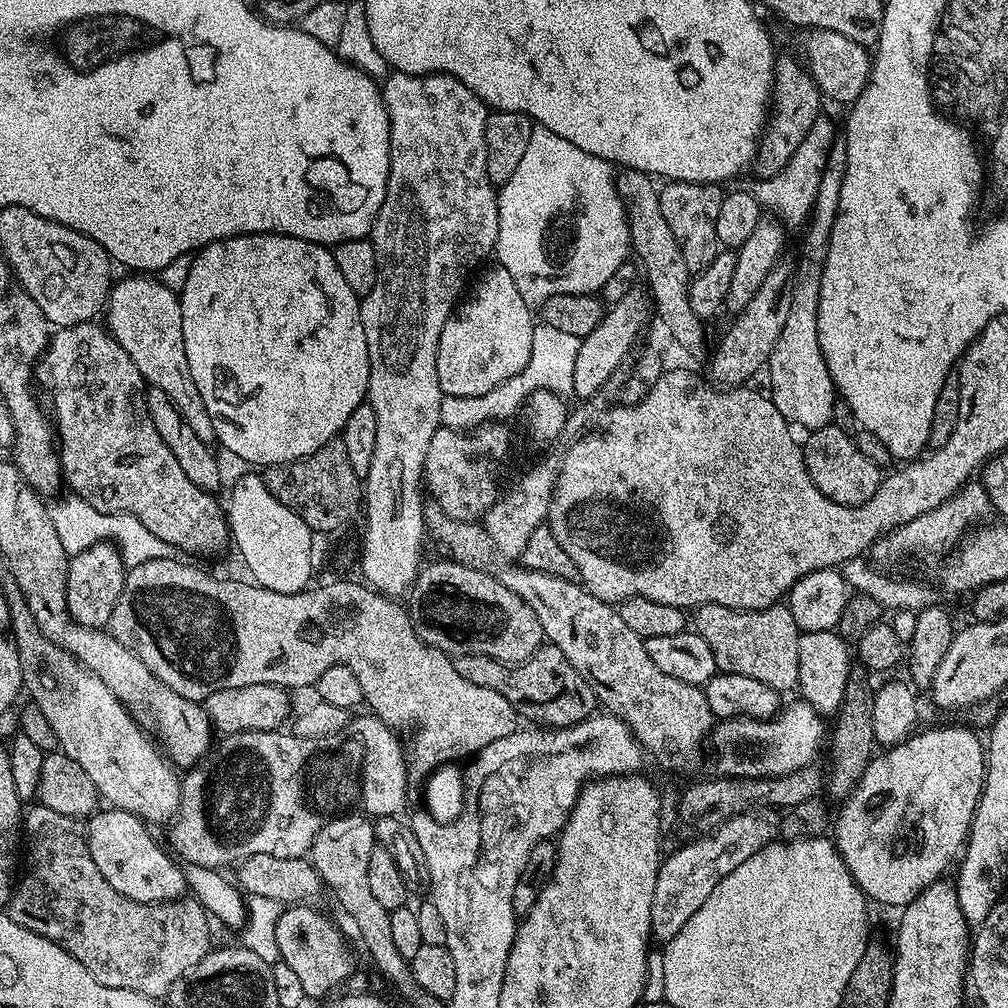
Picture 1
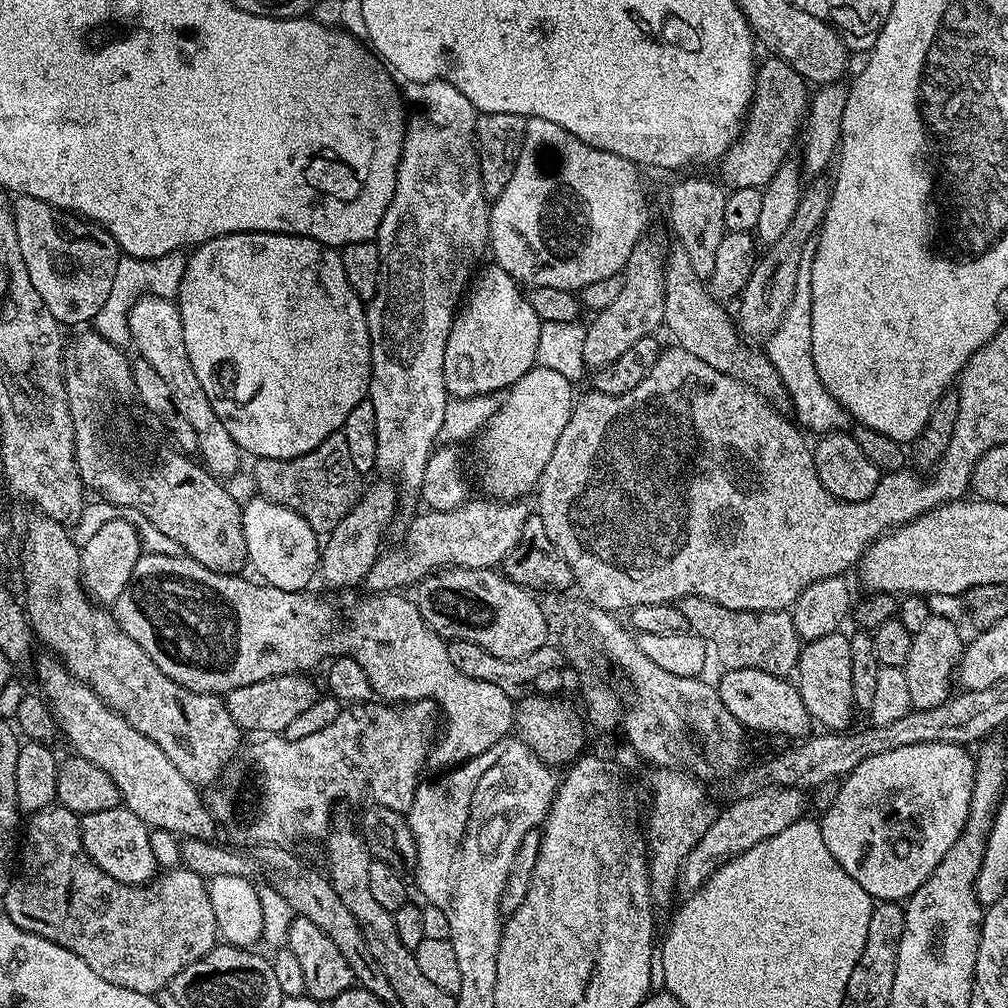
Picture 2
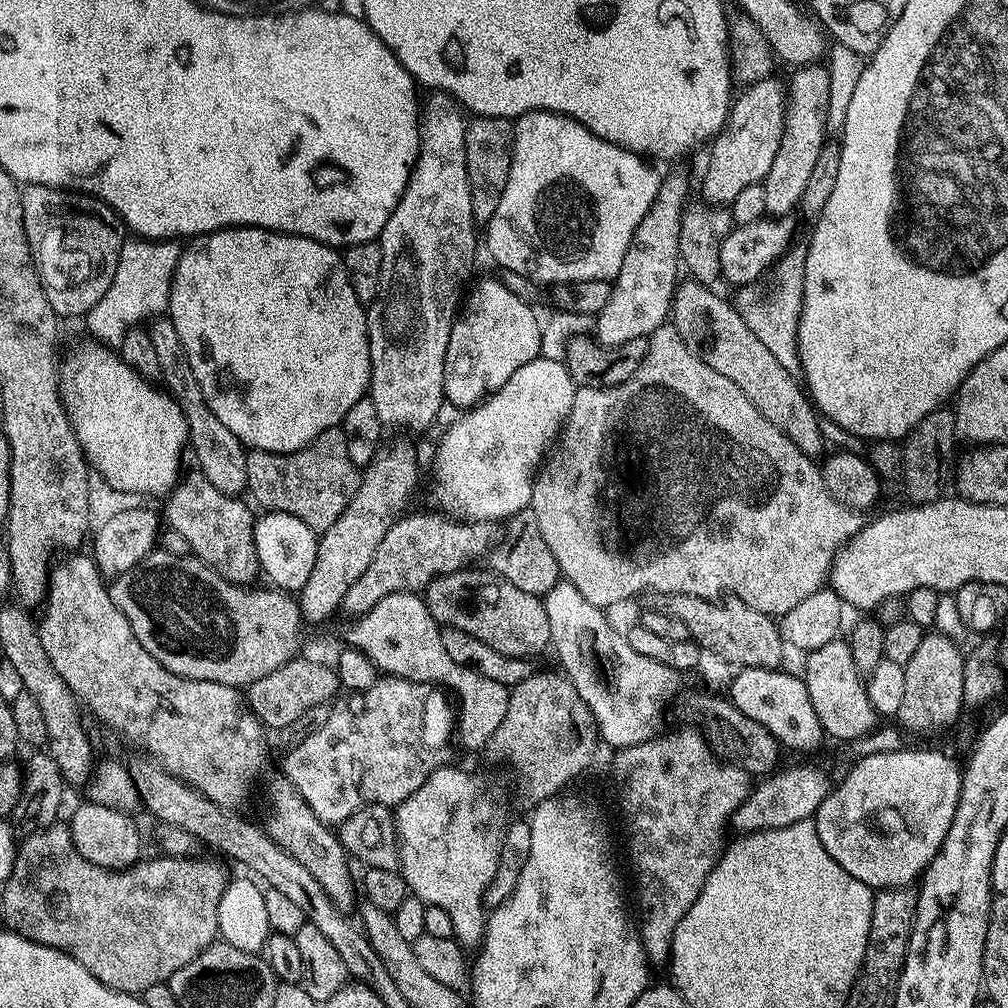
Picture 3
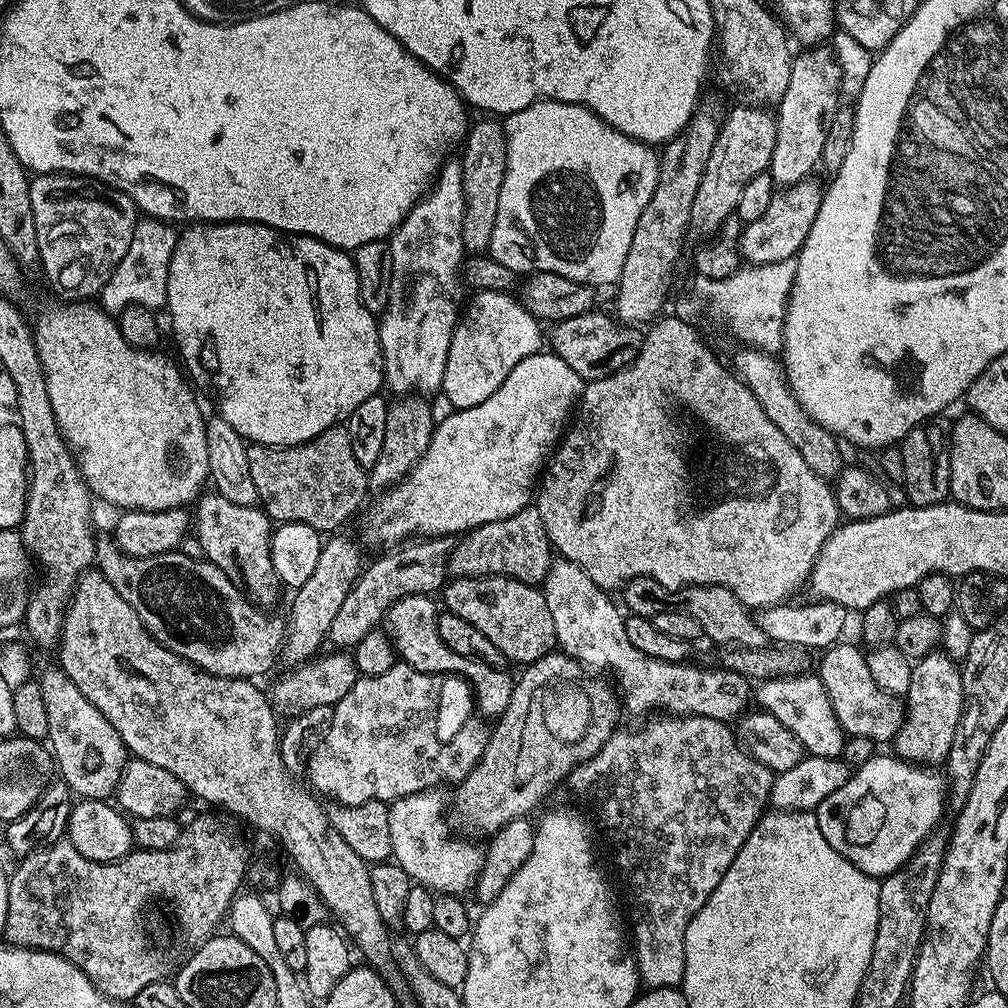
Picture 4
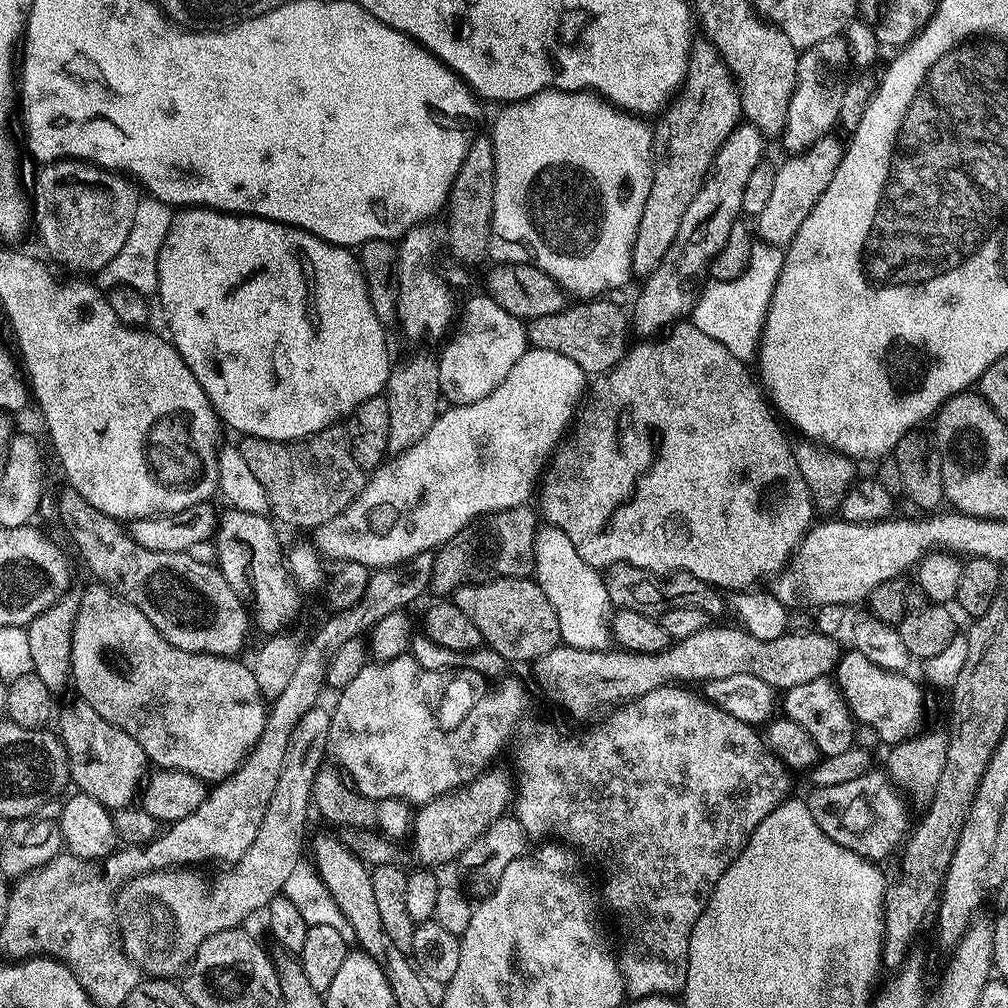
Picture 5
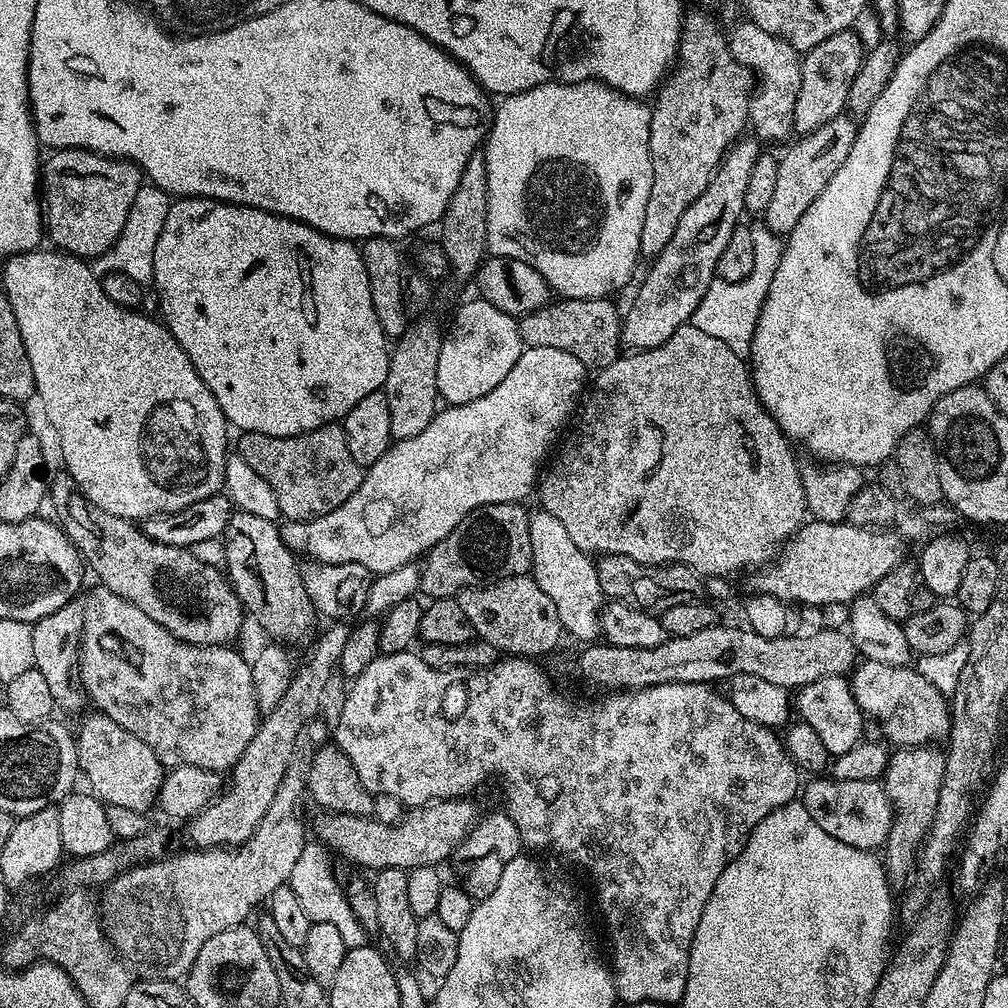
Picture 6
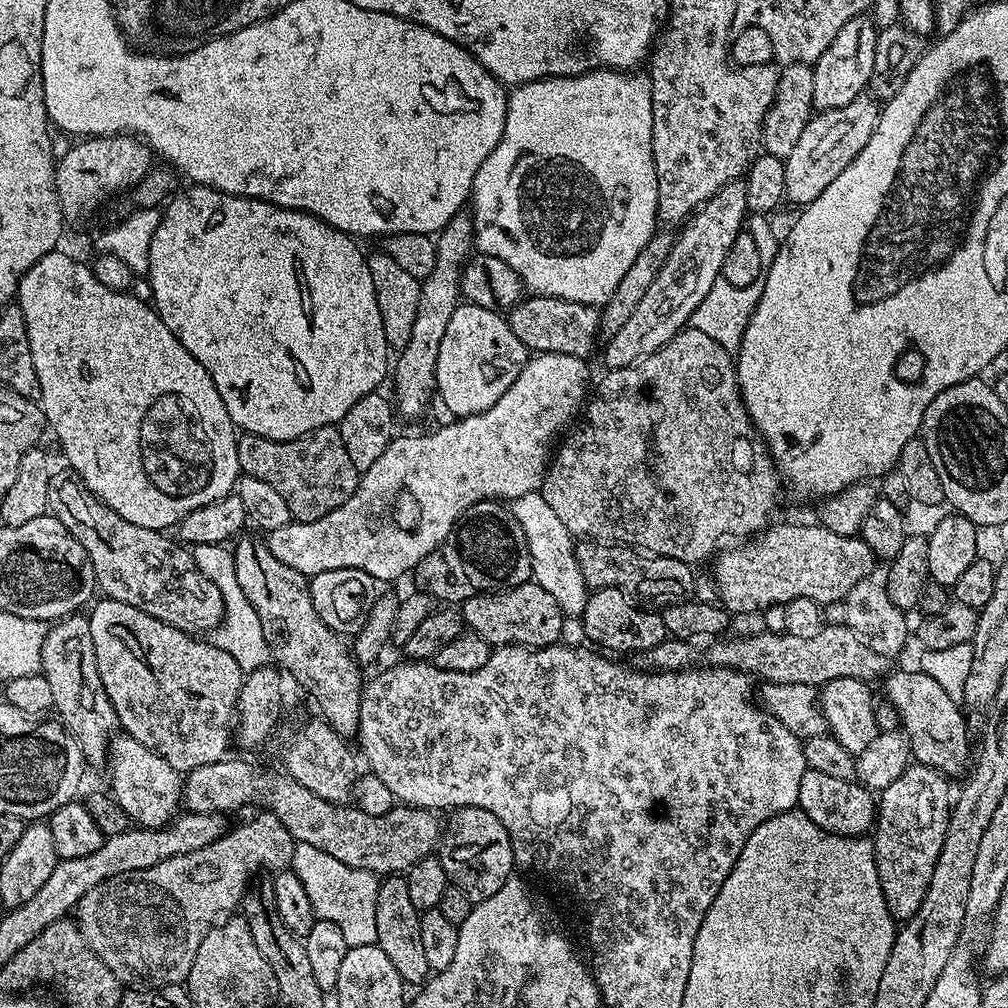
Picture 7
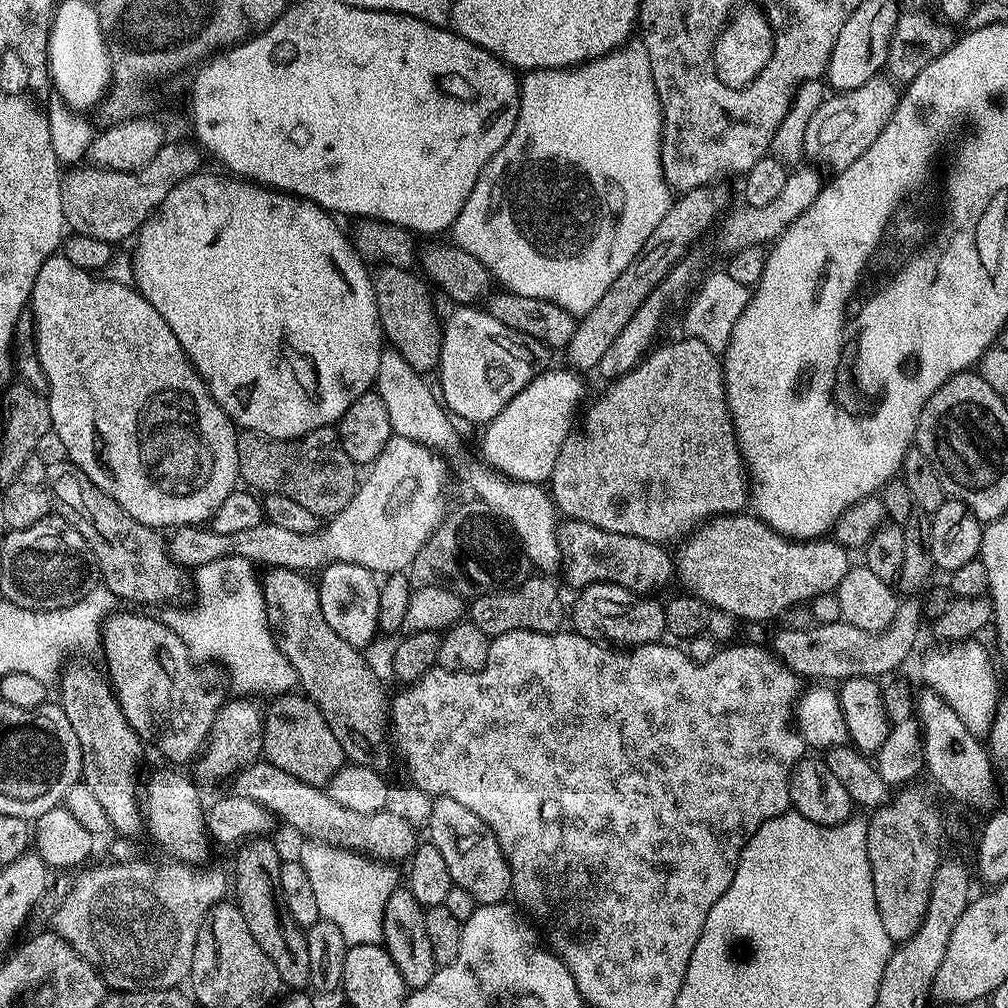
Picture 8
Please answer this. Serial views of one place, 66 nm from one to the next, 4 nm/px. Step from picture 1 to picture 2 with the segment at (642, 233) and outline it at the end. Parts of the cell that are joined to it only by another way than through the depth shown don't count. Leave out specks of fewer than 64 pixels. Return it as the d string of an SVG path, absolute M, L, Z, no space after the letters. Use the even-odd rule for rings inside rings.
M676 246L667 253L664 262L664 323L663 327L673 336L679 347L685 348L694 358L702 358L706 366L714 366L722 374L740 380L769 402L785 395L784 383L774 370L770 358L763 351L755 352L742 339L737 321L730 315L721 301L715 300L708 291L705 281L694 274L686 250Z

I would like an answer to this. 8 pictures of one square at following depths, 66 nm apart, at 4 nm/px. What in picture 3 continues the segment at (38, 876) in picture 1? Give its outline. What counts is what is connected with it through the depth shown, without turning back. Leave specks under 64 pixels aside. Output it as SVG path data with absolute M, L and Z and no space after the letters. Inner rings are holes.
M57 822L47 826L40 826L35 829L28 837L19 841L16 850L16 861L14 862L14 870L10 874L8 880L3 881L4 888L4 920L9 929L18 933L19 936L25 936L27 940L38 942L42 946L50 946L59 952L65 952L70 958L74 958L78 962L82 962L82 966L86 966L86 970L90 970L90 974L94 974L94 978L98 978L98 982L102 982L108 988L113 988L119 992L131 992L133 994L143 994L146 990L150 990L150 986L158 986L159 984L168 984L172 976L182 970L182 966L186 966L194 958L198 958L198 954L202 954L217 939L218 924L218 906L222 899L223 891L226 890L230 881L230 874L220 864L211 864L203 858L174 857L168 855L157 855L157 860L141 859L132 865L131 868L117 870L115 868L103 868L102 866L94 866L94 862L90 862L86 858L82 858L82 854L78 854L78 850L72 841L72 832L68 829L67 823Z

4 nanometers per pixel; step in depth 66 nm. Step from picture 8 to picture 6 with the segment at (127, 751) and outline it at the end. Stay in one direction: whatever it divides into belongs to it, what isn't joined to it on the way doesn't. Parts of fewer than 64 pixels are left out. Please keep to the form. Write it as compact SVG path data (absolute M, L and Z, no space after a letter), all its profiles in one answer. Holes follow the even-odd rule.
M79 599L71 600L62 610L32 624L32 662L35 668L42 670L46 683L50 685L50 694L54 694L57 709L65 708L76 712L86 704L86 693L78 683L78 665L80 662L80 639L84 629L84 605Z

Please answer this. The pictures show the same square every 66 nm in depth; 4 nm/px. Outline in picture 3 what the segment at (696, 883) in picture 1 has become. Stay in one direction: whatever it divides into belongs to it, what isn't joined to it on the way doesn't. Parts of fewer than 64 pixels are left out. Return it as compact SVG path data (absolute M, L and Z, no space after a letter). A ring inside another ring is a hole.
M823 767L782 768L763 777L753 787L746 802L742 802L738 810L734 810L730 824L733 829L737 828L737 833L747 834L782 826L794 826L794 822L811 820L815 817L818 806L822 806L830 791L827 771Z

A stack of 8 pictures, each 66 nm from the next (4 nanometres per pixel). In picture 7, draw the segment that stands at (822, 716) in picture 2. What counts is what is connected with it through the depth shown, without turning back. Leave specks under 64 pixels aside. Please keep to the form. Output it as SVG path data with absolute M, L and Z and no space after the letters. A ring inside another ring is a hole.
M919 670L889 671L884 682L884 692L888 695L885 696L887 703L892 704L900 716L899 727L908 738L915 763L930 766L949 778L955 778L960 771L963 773L970 764L968 726L964 722L963 714L960 713L961 705L957 697Z

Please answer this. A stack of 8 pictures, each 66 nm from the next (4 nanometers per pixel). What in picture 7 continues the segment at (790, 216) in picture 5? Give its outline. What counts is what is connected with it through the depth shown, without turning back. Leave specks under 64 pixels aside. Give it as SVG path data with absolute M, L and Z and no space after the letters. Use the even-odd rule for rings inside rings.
M861 94L854 102L846 102L841 108L826 108L817 111L801 132L798 142L794 143L788 156L783 159L786 170L787 203L803 206L814 202L854 158L870 142L870 134L874 134L874 126L880 117L881 105L871 95Z

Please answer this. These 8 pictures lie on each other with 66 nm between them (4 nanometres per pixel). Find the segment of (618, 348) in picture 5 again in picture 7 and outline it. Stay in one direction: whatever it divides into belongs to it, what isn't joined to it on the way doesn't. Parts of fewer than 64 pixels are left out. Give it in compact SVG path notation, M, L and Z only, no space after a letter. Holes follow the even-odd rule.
M532 294L521 299L520 303L507 313L506 319L514 334L518 334L521 342L528 347L529 353L549 352L588 358L596 344L600 313L601 309L594 304Z

